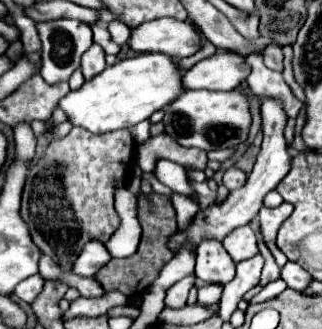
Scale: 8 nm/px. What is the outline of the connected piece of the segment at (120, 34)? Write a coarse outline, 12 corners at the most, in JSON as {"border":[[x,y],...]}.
{"border":[[113,20],[107,24],[111,40],[125,44],[131,28]]}

